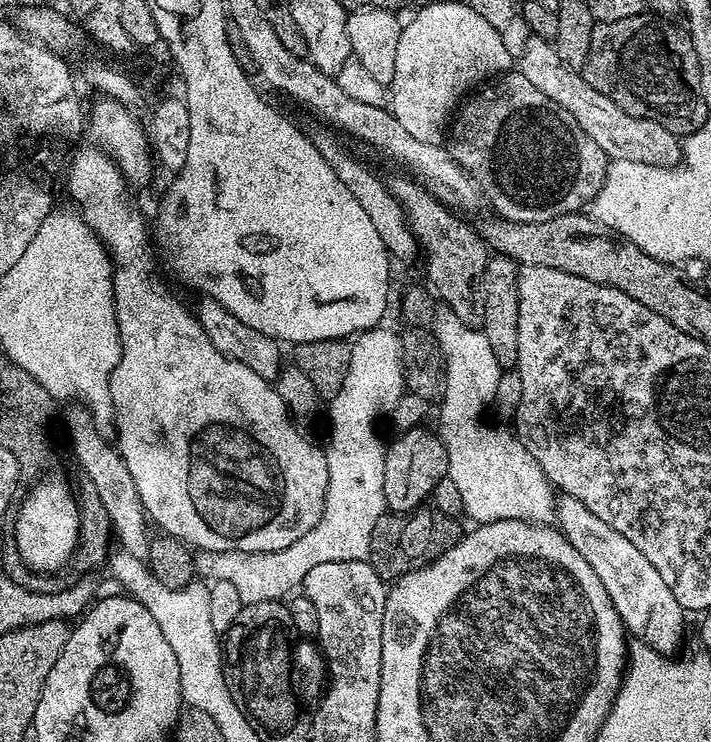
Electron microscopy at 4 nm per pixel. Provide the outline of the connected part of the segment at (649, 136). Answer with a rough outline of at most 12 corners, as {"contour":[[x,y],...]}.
{"contour":[[529,35],[518,71],[609,161],[681,163],[675,132],[626,114]]}

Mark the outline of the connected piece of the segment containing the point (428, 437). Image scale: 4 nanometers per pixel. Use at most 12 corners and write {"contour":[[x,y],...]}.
{"contour":[[424,426],[384,454],[384,506],[410,512],[448,475],[444,443]]}

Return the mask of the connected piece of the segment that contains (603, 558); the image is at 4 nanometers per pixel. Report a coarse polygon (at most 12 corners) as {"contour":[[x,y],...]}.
{"contour":[[573,496],[555,523],[639,643],[676,654],[684,609],[646,554]]}

